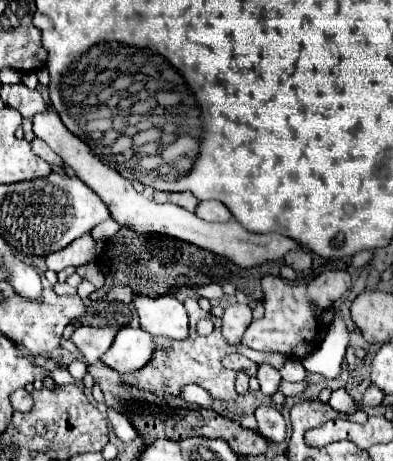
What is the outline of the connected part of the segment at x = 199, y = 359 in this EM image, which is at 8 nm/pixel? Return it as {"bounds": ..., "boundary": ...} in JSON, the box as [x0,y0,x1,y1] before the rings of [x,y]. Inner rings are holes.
{"bounds":[121,298,287,400],"boundary":[[[185,298],[185,308],[189,314],[189,336],[185,340],[165,340],[163,336],[155,336],[155,350],[153,356],[149,360],[149,364],[145,364],[141,370],[133,372],[133,374],[125,374],[121,376],[121,382],[127,386],[135,386],[139,390],[147,390],[153,392],[155,396],[161,398],[169,398],[169,396],[177,396],[187,384],[199,384],[201,388],[205,388],[213,398],[217,400],[235,400],[237,392],[235,392],[235,372],[231,372],[229,368],[225,368],[221,364],[221,356],[231,353],[240,353],[252,361],[262,364],[269,363],[278,370],[285,364],[287,356],[280,353],[269,353],[252,350],[246,346],[231,346],[227,344],[227,340],[221,336],[221,320],[215,318],[211,312],[203,312],[201,306],[197,304],[197,298]],[[201,318],[211,318],[215,324],[213,334],[209,336],[199,336],[195,330],[197,320]]]}

